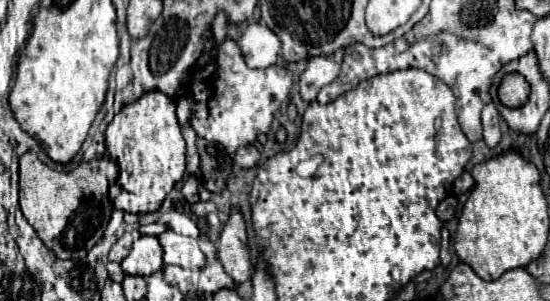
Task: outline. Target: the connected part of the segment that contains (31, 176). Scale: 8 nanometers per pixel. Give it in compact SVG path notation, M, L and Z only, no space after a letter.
M31 151L19 159L21 211L37 231L39 239L57 259L81 259L103 237L113 213L107 193L109 181L105 173L105 161L109 159L81 163L69 173L59 173L41 163Z

